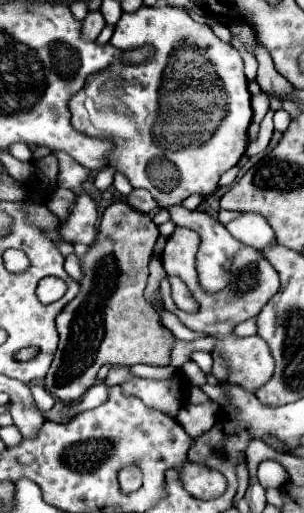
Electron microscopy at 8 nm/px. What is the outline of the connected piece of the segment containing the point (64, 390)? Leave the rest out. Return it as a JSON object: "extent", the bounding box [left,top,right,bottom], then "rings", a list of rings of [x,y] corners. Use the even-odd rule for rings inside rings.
{"extent":[44,203,174,403],"rings":[[[112,203],[100,221],[100,229],[96,241],[90,245],[90,251],[82,257],[82,273],[84,281],[80,285],[80,293],[72,299],[56,317],[56,329],[60,333],[60,345],[54,355],[54,361],[44,379],[44,387],[48,393],[62,403],[78,401],[88,387],[96,383],[98,369],[106,363],[132,367],[138,363],[146,365],[168,365],[170,353],[174,345],[174,333],[164,327],[158,311],[144,299],[144,287],[148,277],[148,261],[152,257],[152,247],[158,239],[158,227],[154,221],[128,203]]]}

